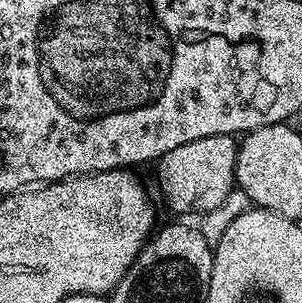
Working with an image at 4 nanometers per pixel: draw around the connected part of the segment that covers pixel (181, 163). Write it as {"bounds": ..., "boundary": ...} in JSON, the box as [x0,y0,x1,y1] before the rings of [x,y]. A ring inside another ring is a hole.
{"bounds":[156,134,239,216],"boundary":[[[216,134],[203,136],[199,140],[191,140],[187,144],[179,144],[179,148],[171,148],[165,157],[156,159],[157,186],[165,190],[165,202],[174,210],[174,215],[185,216],[188,210],[194,210],[197,216],[205,214],[211,208],[223,204],[227,192],[235,189],[237,180],[237,148],[239,142],[232,134]]]}

